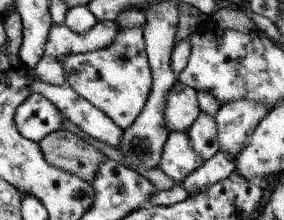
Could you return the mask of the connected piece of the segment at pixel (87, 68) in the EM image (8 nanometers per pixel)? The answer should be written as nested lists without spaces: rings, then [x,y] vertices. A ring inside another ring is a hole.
[[[141,27],[119,28],[109,47],[91,53],[66,55],[61,63],[65,69],[67,85],[91,105],[103,111],[122,130],[131,127],[131,123],[143,111],[153,78]]]

